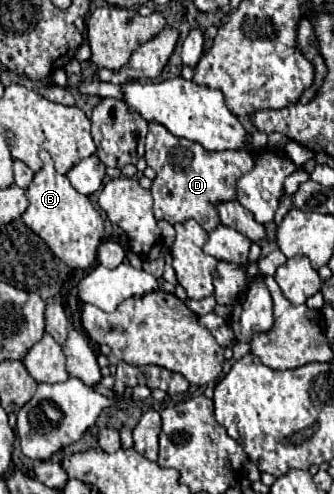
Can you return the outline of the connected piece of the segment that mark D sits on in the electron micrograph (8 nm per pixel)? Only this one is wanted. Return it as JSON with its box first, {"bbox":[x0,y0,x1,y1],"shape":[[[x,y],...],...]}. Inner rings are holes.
{"bbox":[144,123,254,233],"shape":[[[148,123],[144,159],[156,171],[150,189],[154,197],[154,217],[170,225],[196,219],[208,233],[222,225],[218,205],[236,201],[238,179],[254,167],[254,155],[248,151],[206,151],[196,141],[174,137],[158,123]]]}

